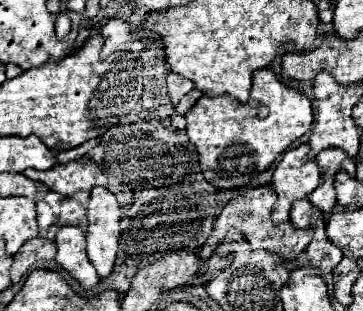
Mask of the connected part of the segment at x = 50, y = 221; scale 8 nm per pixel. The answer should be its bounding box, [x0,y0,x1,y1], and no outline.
[36,191,88,239]

